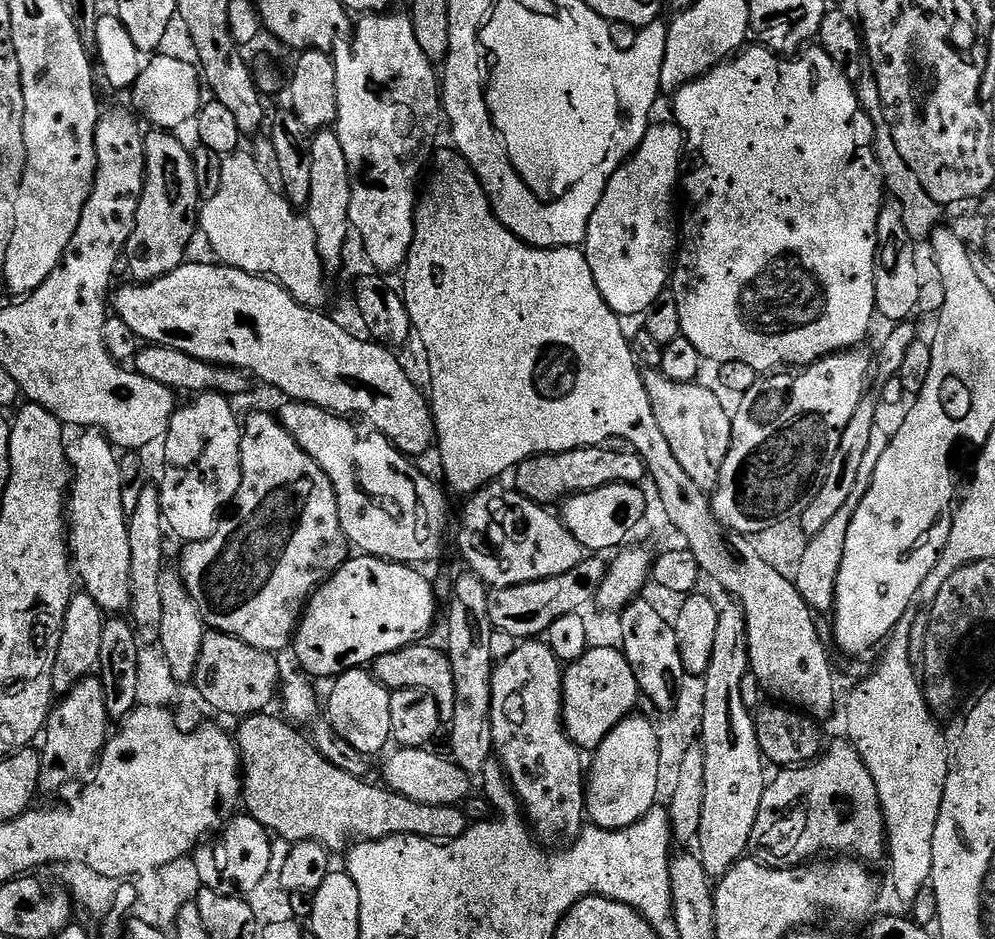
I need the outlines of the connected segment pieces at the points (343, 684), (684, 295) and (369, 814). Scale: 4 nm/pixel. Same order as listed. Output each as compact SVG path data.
M351 668L331 681L332 693L326 696L326 719L328 725L338 733L356 752L369 758L383 750L392 740L390 726L390 698L392 692L377 682L375 675L364 668Z
M819 46L809 47L807 50L801 51L795 58L781 58L771 48L755 47L745 47L739 54L725 60L723 64L717 64L705 76L700 77L698 80L692 80L685 88L675 93L676 116L674 116L674 120L686 134L686 148L690 153L690 160L692 156L692 160L696 165L693 166L692 173L689 176L687 173L682 180L682 196L683 199L684 196L688 199L688 213L685 216L683 213L682 216L682 239L678 244L678 255L675 257L670 277L670 290L678 302L680 335L690 341L691 345L698 350L701 358L705 361L716 360L715 363L717 365L725 364L726 362L746 362L746 366L753 368L757 374L768 374L773 370L783 369L785 366L807 366L816 360L821 360L823 356L833 356L836 352L851 350L865 343L863 340L867 338L868 331L872 328L872 319L877 319L878 316L876 310L876 261L880 251L878 218L880 217L880 209L886 203L886 185L884 171L876 157L876 149L873 147L876 138L876 127L870 122L870 118L862 110L862 106L858 102L855 83L848 79L848 75L844 73L843 68L837 66L834 58L830 58L830 54L826 54L824 49Z
M268 715L243 717L234 739L240 749L243 807L269 833L292 844L313 840L339 854L353 842L387 836L421 836L437 842L457 840L470 827L463 807L414 802L387 786L367 784L367 779L338 770L338 766L326 762L315 743L307 735L304 737L295 723L279 715Z

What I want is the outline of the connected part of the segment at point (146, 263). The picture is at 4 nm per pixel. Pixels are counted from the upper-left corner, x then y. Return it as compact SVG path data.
M152 130L144 138L144 189L138 206L138 214L134 222L134 230L128 239L126 255L129 258L130 276L133 281L147 282L157 280L170 274L175 268L185 263L188 243L192 235L198 232L198 209L202 197L198 182L195 180L193 153L179 140L179 135L168 130Z

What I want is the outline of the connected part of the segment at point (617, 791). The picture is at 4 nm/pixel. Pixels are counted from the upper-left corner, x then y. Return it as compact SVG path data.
M633 714L618 722L610 734L606 734L599 748L595 749L596 761L591 761L586 776L586 816L598 828L629 828L637 824L651 808L657 807L659 742L657 725L641 714Z

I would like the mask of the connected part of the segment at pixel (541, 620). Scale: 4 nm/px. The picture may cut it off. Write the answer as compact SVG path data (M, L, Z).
M586 556L574 570L560 576L552 576L546 580L535 580L533 583L519 584L516 587L493 589L489 595L489 619L495 631L500 630L519 641L527 641L547 633L548 628L556 620L584 610L584 606L593 603L596 592L602 584L607 572L607 561L600 556Z

